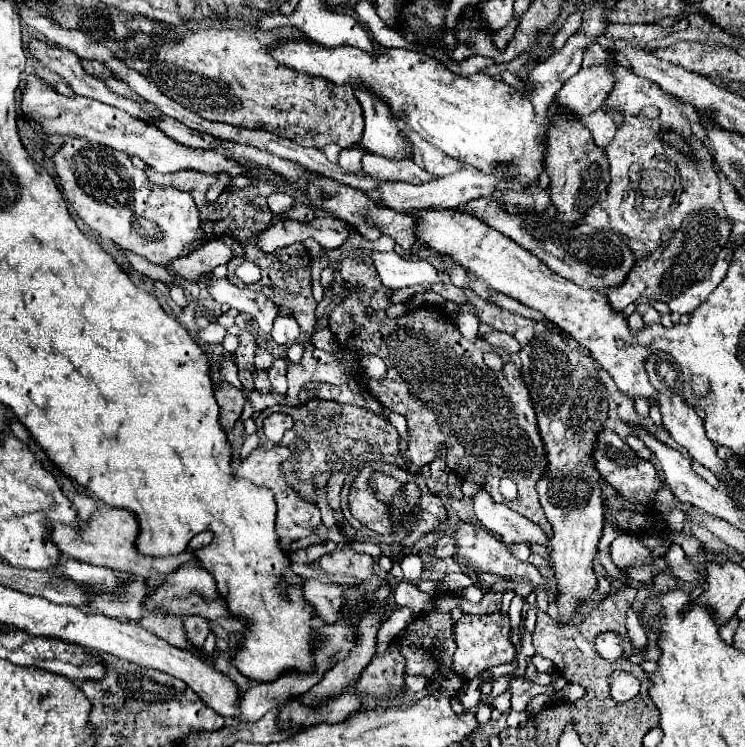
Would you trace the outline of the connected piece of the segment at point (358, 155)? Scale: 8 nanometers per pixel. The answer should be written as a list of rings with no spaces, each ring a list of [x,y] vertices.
[[[360,148],[342,149],[338,164],[348,164],[348,166],[344,166],[346,172],[358,172],[358,168],[362,168],[362,156],[364,156],[364,152]]]

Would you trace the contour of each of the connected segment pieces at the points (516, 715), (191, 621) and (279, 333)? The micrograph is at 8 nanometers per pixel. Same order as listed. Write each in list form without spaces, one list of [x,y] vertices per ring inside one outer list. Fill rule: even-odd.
[[[510,711],[507,716],[507,725],[509,727],[522,727],[526,724],[528,721],[529,716],[526,711],[524,712],[516,712],[516,711]]]
[[[188,616],[184,624],[186,624],[186,634],[188,634],[190,644],[196,648],[202,648],[206,636],[210,634],[210,620],[202,616]]]
[[[278,316],[272,328],[272,340],[278,344],[294,344],[300,338],[300,326],[294,318]]]

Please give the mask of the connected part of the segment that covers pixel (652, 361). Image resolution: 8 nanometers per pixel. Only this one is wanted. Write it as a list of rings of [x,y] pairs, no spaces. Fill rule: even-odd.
[[[652,352],[646,362],[644,362],[644,368],[650,376],[650,382],[652,386],[658,390],[658,406],[660,406],[660,412],[662,412],[663,426],[670,436],[680,444],[684,446],[692,460],[704,464],[706,468],[710,468],[722,482],[728,480],[728,472],[726,472],[726,466],[724,466],[724,460],[720,460],[716,456],[716,448],[714,444],[708,440],[706,436],[706,430],[704,430],[704,420],[696,414],[696,410],[684,400],[684,380],[682,380],[682,372],[680,372],[680,364],[666,352]]]

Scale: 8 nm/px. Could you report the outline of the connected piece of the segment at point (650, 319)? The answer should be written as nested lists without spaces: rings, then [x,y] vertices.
[[[646,302],[638,304],[638,308],[636,308],[636,310],[642,314],[642,320],[644,320],[644,324],[646,324],[646,326],[650,326],[650,324],[658,324],[658,322],[660,322],[660,318],[662,318],[662,314],[660,314],[656,308],[652,308],[650,304],[646,304]]]

